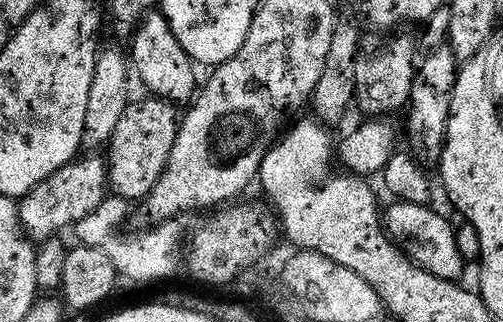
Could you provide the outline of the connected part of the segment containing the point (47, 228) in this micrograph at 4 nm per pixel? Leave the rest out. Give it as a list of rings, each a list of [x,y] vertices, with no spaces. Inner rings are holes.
[[[88,153],[84,158],[81,156],[60,166],[50,177],[44,178],[34,189],[21,196],[17,211],[25,236],[39,243],[38,241],[46,240],[64,227],[73,226],[90,211],[94,211],[107,193],[107,162],[103,156]]]

